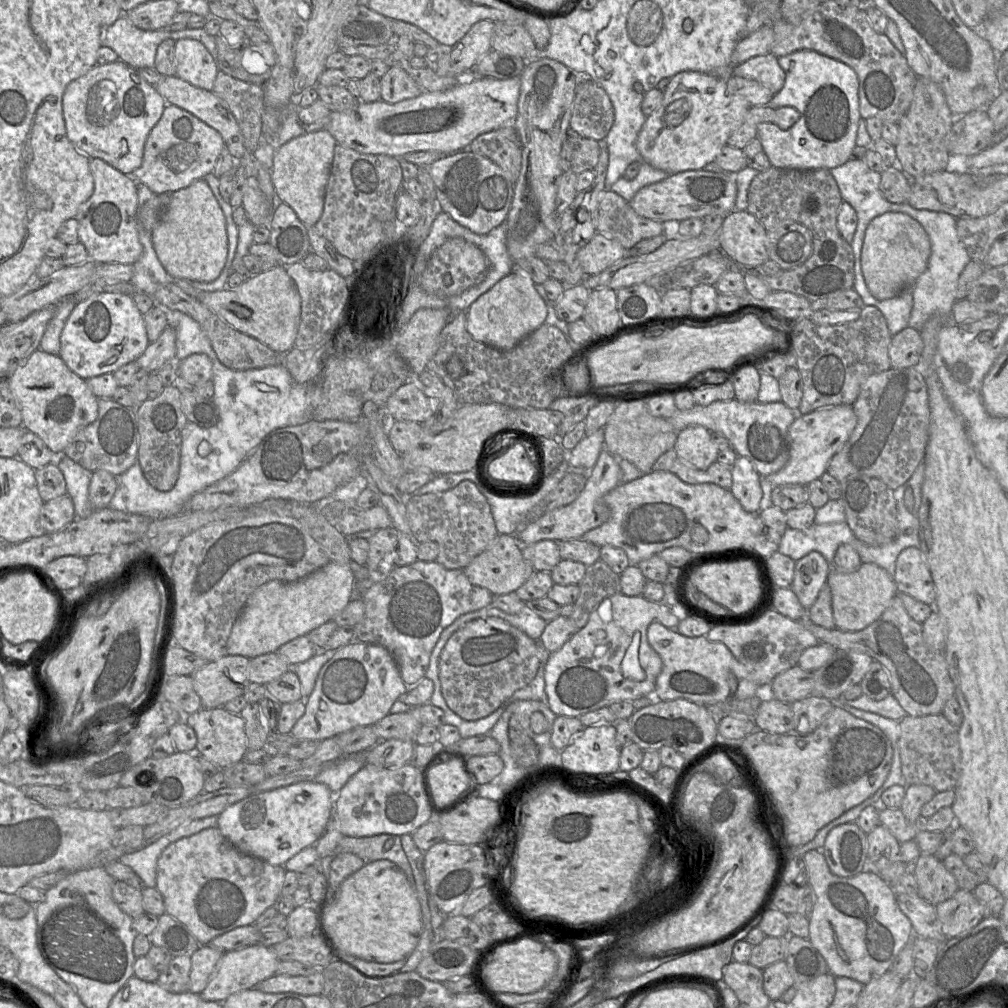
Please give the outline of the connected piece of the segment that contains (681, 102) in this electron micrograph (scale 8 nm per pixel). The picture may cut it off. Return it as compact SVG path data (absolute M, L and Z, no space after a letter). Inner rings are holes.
M695 71L680 72L671 78L659 108L646 118L636 148L647 163L669 175L700 170L716 160L750 108L744 97L728 92L725 80Z

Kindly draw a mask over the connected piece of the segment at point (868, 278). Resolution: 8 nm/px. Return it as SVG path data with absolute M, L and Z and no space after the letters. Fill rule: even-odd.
M886 212L875 217L866 229L861 252L861 268L869 291L878 300L888 300L910 290L927 269L930 255L928 234L908 214Z

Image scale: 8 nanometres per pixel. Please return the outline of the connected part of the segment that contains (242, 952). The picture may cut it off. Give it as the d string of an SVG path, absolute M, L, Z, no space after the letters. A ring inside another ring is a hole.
M261 944L224 952L217 963L216 975L209 981L200 995L206 1001L223 1002L228 996L242 990L254 988L263 980L275 975L279 962L280 960L272 947Z

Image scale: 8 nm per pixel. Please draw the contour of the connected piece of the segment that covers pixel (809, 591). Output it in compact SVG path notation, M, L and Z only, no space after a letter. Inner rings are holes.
M816 551L796 561L791 589L806 610L813 605L827 583L831 569L832 565Z

